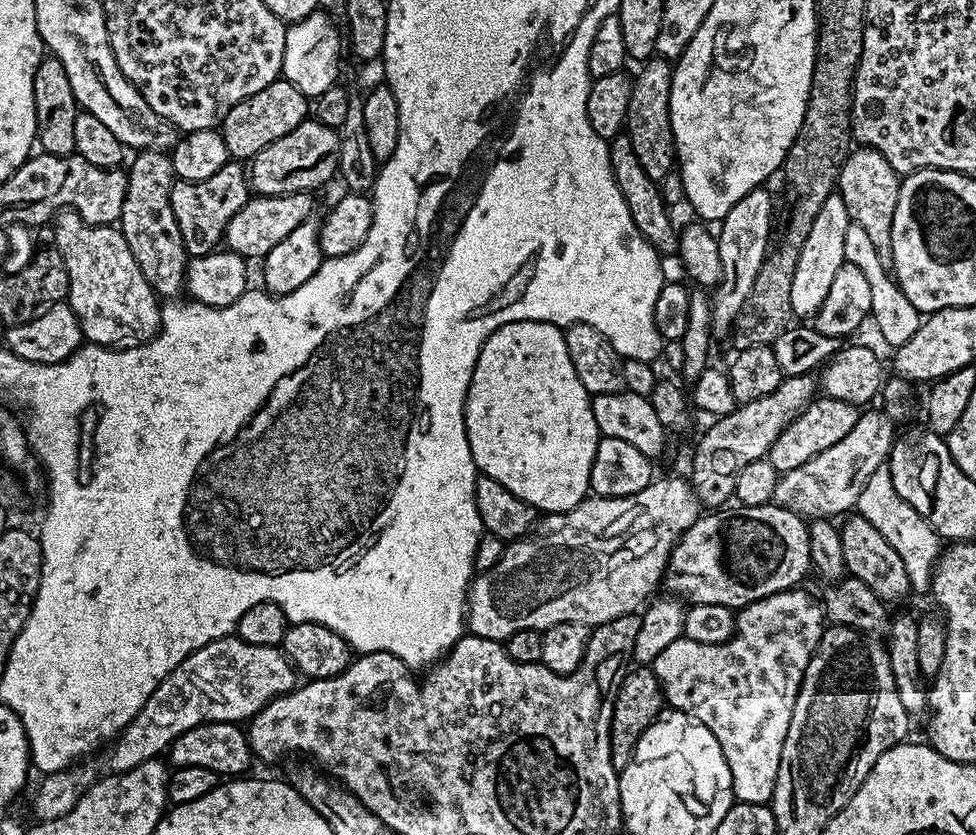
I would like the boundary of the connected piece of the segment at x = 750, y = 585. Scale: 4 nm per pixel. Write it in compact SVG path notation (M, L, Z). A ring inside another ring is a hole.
M769 502L756 508L736 506L733 512L724 517L720 514L704 514L689 523L672 548L668 558L668 567L662 577L663 587L668 587L673 597L692 604L726 606L733 610L745 608L747 604L758 602L770 594L785 592L797 587L807 572L812 568L810 558L810 538L808 524L799 512Z

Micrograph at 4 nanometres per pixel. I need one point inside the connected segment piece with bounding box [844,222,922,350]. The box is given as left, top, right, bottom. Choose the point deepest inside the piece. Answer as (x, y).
(896, 318)

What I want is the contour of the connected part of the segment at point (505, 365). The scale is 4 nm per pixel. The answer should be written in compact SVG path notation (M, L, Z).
M537 320L510 322L498 330L494 330L494 334L490 334L486 338L486 342L478 354L478 362L474 366L474 374L470 378L470 386L464 399L464 429L470 442L472 461L475 462L477 469L483 475L494 478L494 482L502 482L502 486L506 486L506 490L510 490L510 494L522 498L541 513L565 512L578 506L578 502L582 502L589 495L594 454L598 450L602 437L594 422L592 397L589 396L586 386L582 386L581 380L578 379L578 374L574 370L574 362L570 362L570 350L566 350L566 338L557 325Z

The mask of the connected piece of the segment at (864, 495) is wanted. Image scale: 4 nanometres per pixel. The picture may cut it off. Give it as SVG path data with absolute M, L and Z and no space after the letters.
M887 463L880 465L867 479L859 494L856 510L894 547L906 569L909 589L916 595L927 595L931 589L931 575L942 551L940 537L909 503L898 498Z

